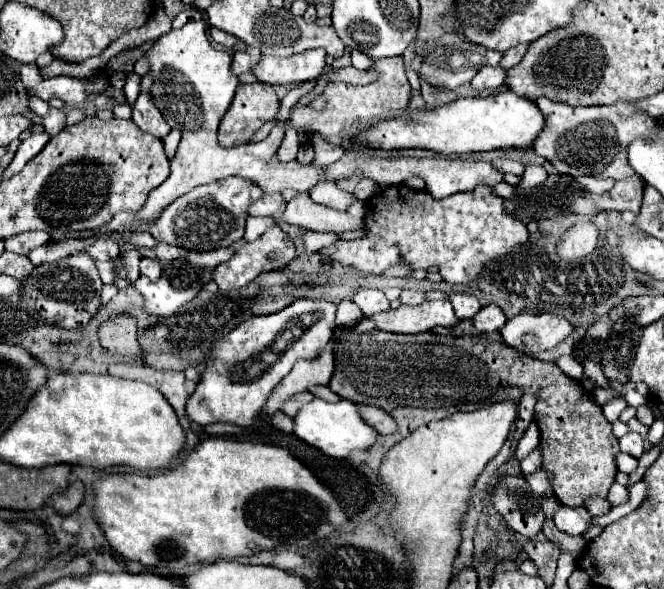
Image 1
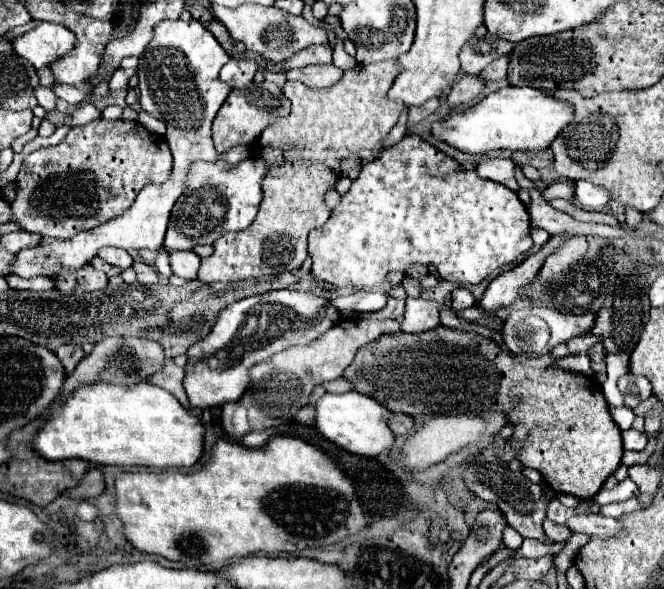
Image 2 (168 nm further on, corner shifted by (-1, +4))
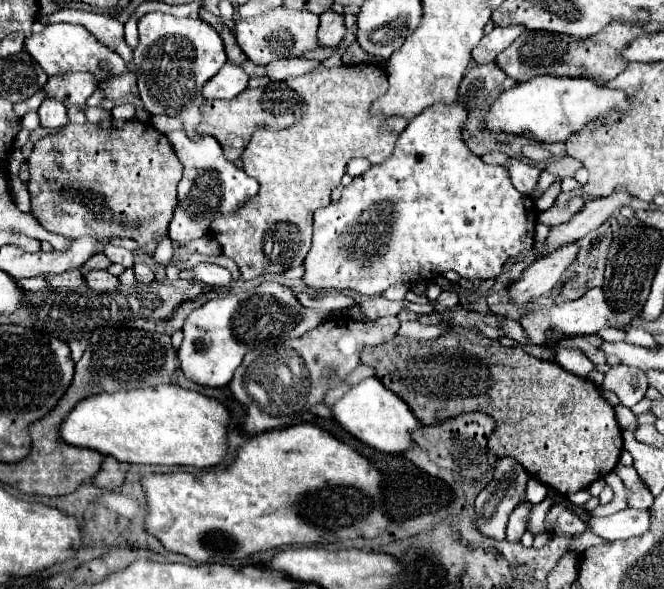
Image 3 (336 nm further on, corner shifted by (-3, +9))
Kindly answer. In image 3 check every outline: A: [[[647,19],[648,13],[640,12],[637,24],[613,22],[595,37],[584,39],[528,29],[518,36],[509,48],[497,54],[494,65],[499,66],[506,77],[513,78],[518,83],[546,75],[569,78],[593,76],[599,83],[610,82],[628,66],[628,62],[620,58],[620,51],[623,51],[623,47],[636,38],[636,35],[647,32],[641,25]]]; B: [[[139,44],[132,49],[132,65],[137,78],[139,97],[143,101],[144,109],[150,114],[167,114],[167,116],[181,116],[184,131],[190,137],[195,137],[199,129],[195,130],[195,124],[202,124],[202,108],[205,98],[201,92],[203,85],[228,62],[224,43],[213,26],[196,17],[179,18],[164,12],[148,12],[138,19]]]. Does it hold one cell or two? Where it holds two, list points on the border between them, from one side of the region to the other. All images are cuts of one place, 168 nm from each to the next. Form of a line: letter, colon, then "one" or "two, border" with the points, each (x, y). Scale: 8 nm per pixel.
A: one
B: one

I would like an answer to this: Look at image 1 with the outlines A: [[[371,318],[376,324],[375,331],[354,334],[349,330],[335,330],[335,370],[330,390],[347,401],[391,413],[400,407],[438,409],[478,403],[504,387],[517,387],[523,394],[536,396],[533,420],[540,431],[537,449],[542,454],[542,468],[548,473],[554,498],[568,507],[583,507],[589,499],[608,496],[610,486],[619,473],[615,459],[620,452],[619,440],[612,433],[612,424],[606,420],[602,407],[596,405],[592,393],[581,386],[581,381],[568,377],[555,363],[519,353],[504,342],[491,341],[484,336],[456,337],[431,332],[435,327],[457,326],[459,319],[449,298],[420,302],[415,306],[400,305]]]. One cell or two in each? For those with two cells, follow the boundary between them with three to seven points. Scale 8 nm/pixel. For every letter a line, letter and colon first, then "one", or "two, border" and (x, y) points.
A: two, border (377, 330), (397, 333), (430, 332)

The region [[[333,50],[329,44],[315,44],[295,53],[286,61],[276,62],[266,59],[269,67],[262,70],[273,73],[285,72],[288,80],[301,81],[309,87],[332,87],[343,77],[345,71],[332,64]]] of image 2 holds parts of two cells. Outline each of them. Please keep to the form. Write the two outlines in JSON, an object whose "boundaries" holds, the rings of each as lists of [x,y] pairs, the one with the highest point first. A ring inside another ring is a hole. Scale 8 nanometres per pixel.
{"boundaries":[[[[315,44],[306,49],[301,49],[301,51],[289,57],[286,61],[276,62],[266,59],[269,67],[263,67],[262,70],[265,70],[265,72],[273,71],[273,73],[279,73],[280,71],[286,72],[301,67],[308,67],[309,65],[332,64],[333,50],[329,44]]],[[[333,64],[309,65],[286,71],[284,74],[288,80],[301,81],[309,87],[326,88],[332,87],[343,77],[345,71]]]]}

